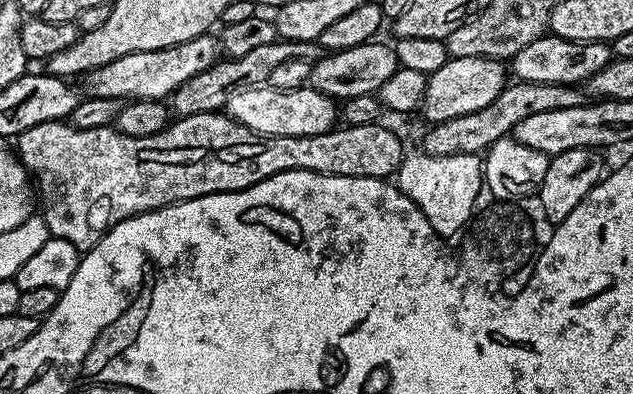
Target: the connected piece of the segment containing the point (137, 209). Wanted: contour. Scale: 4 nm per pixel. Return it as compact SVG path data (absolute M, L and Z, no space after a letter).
M225 112L205 113L204 115L188 115L187 117L179 117L171 120L164 131L160 131L156 135L148 135L147 137L129 137L123 133L119 133L117 128L107 127L104 129L77 129L72 127L65 120L49 121L48 123L40 123L36 127L28 127L28 131L16 138L16 152L18 160L26 168L30 174L33 184L36 186L37 196L40 198L40 216L46 220L46 228L49 236L63 237L68 243L72 243L80 251L88 251L96 243L100 243L100 239L112 227L116 227L116 223L120 223L129 217L135 217L141 213L151 213L154 209L159 209L165 205L175 205L178 201L187 201L193 197L203 197L204 195L212 195L213 193L235 193L237 189L247 189L256 183L260 183L264 179L268 179L277 173L284 171L292 171L293 169L303 169L304 171L312 171L313 173L327 173L328 175L336 175L337 177L380 177L390 179L397 174L401 166L404 156L404 148L402 149L402 141L389 129L386 125L346 125L335 127L321 133L320 135L304 135L303 137L266 137L263 133L253 133L248 127L241 125L239 121L233 121L231 117L227 117Z

